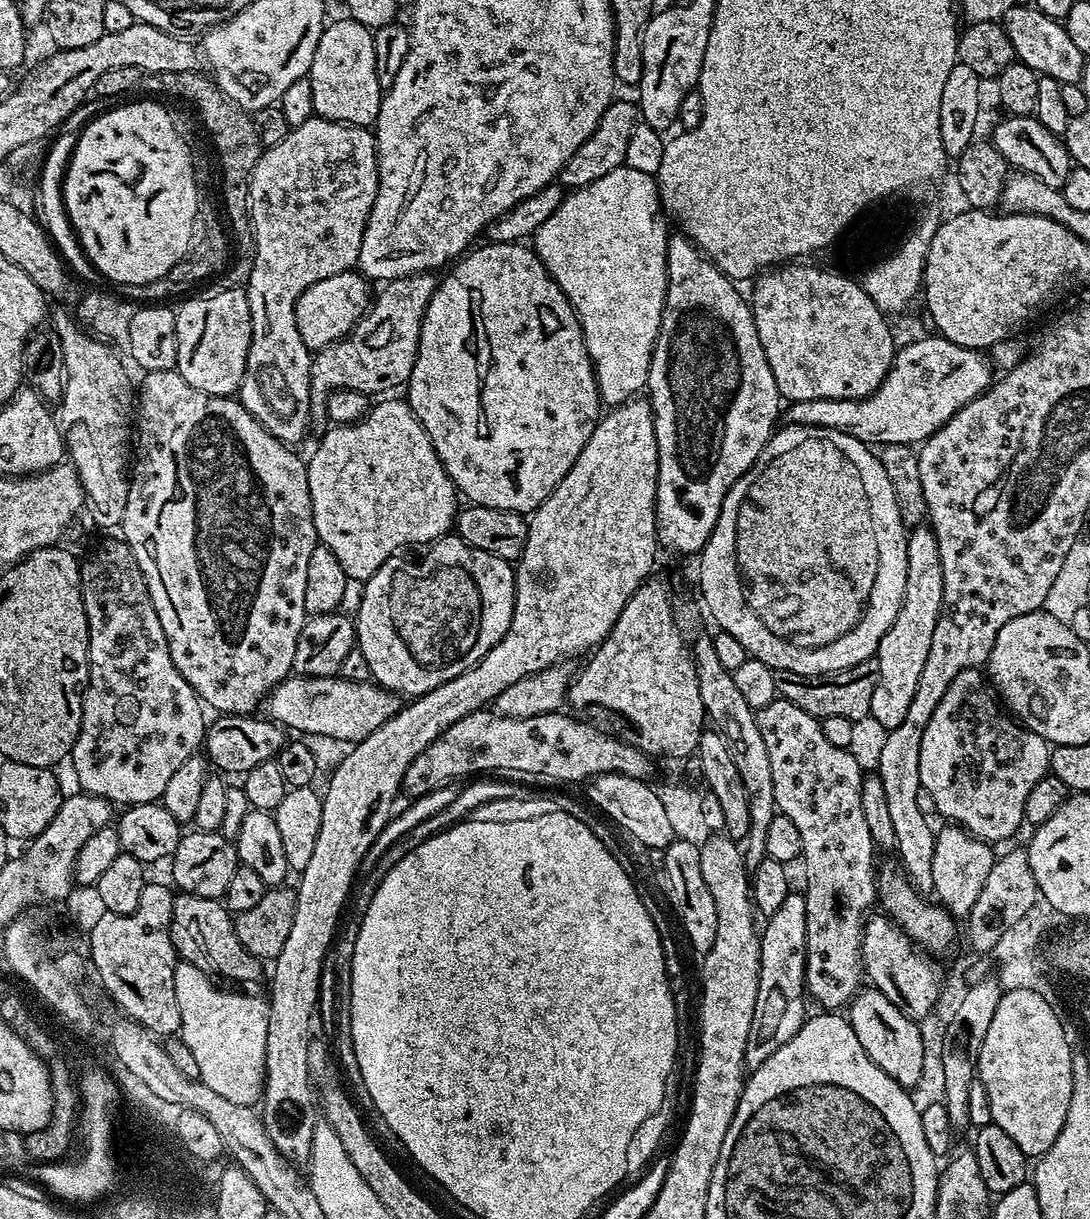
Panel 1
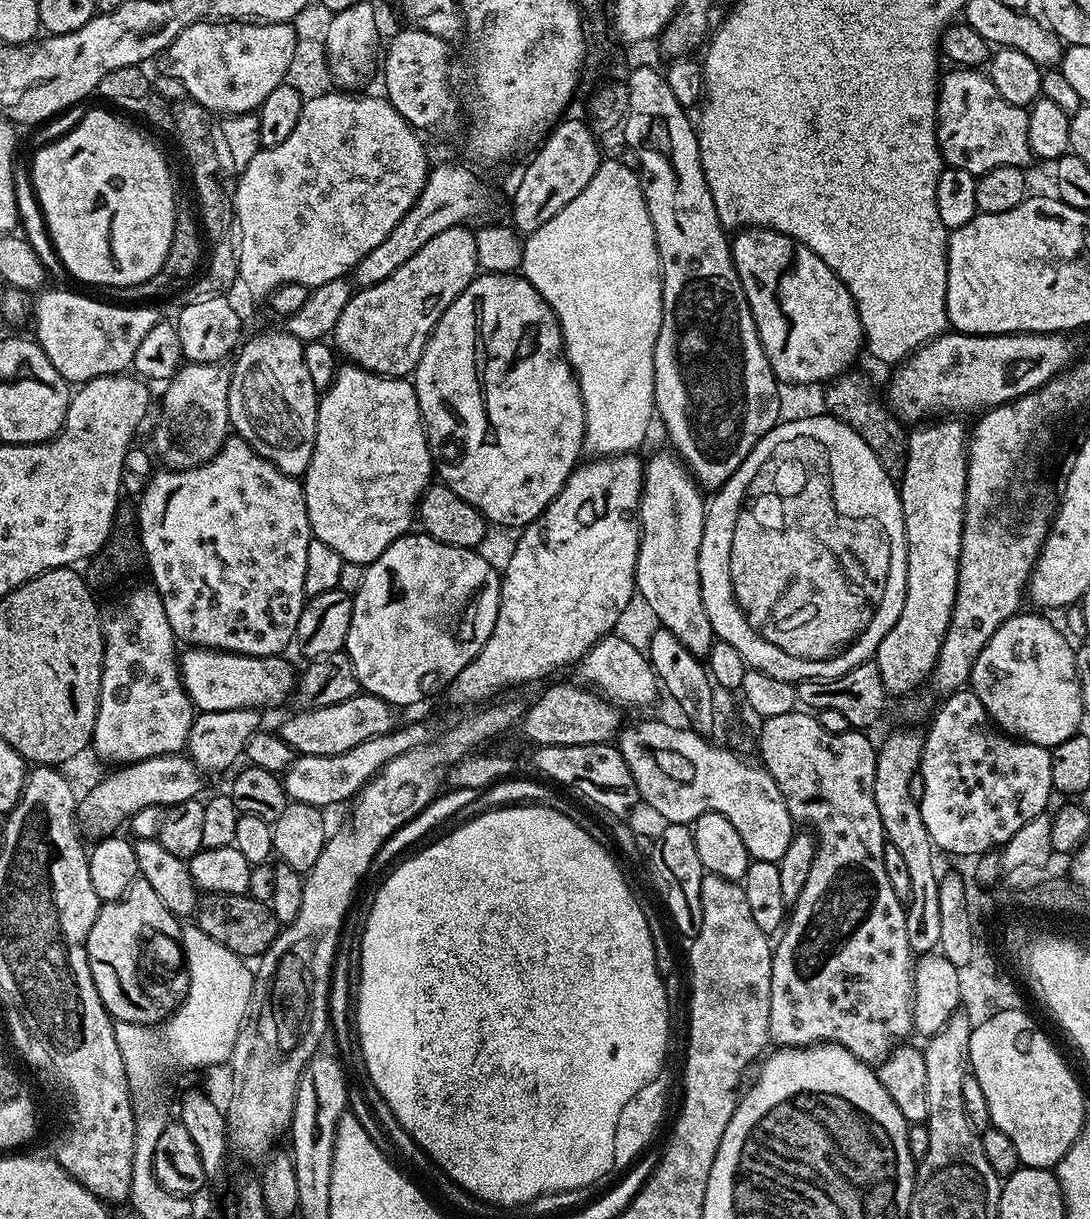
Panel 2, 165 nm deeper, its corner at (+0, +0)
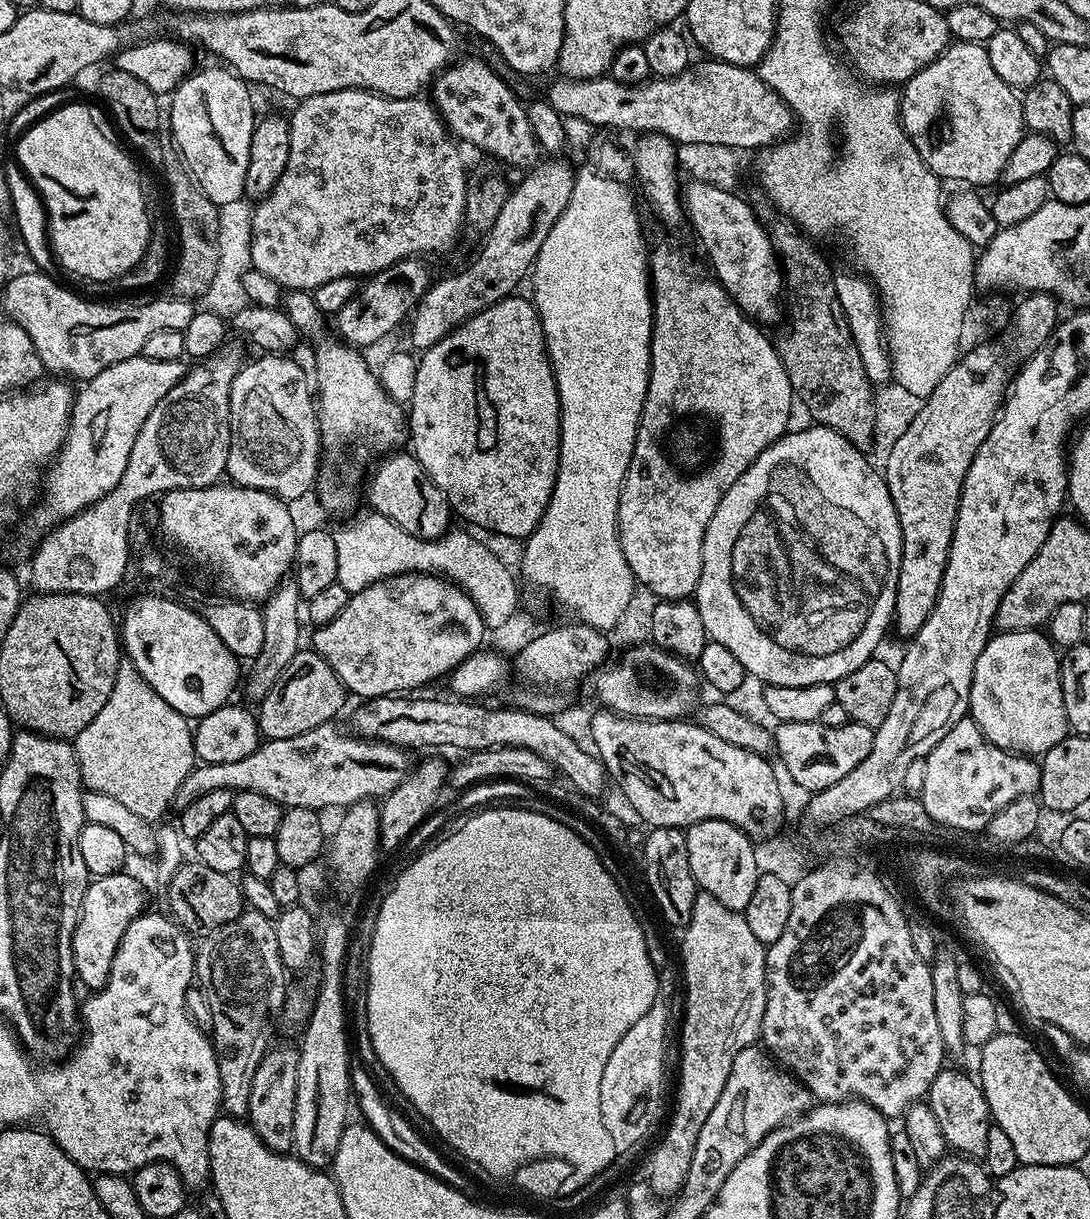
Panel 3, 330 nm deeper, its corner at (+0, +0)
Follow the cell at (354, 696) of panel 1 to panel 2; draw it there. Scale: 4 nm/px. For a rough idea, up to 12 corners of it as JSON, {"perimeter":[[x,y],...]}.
{"perimeter":[[187,649],[180,678],[200,712],[265,710],[293,695],[279,656]]}

